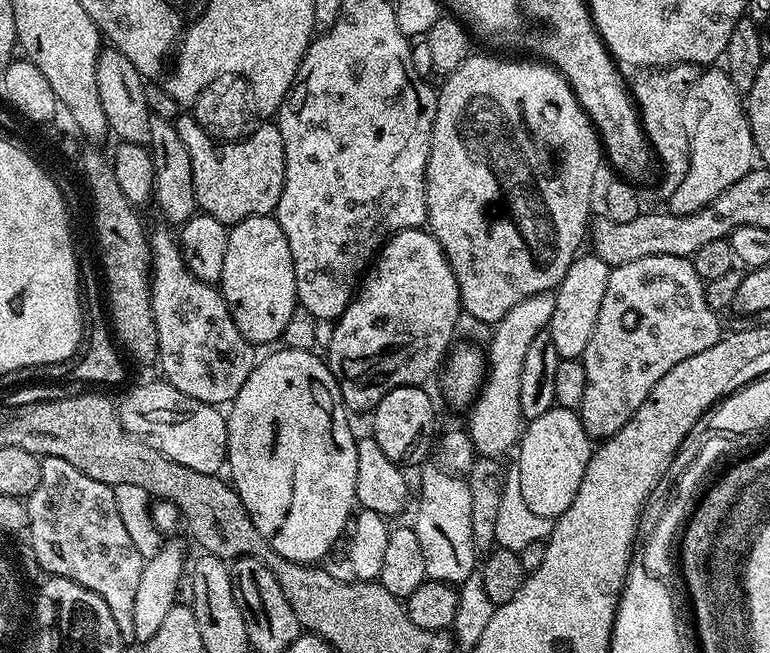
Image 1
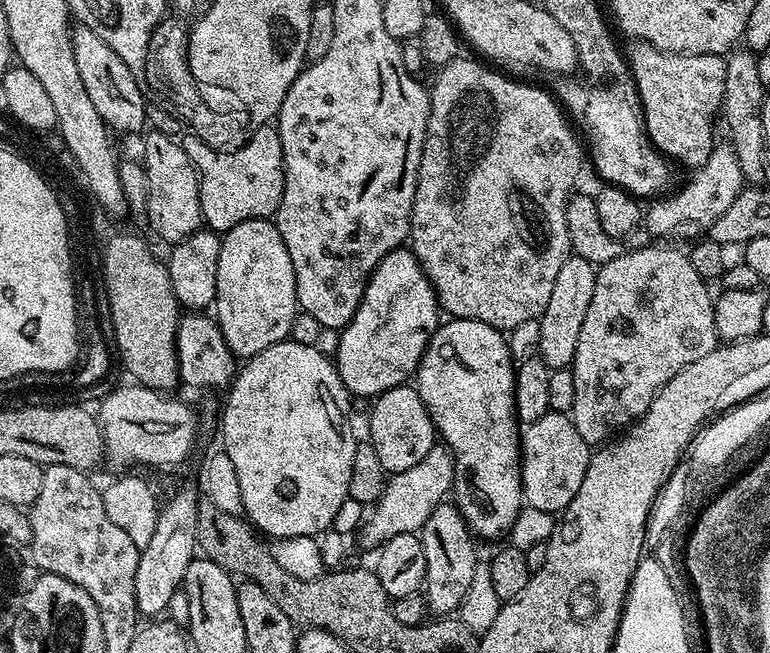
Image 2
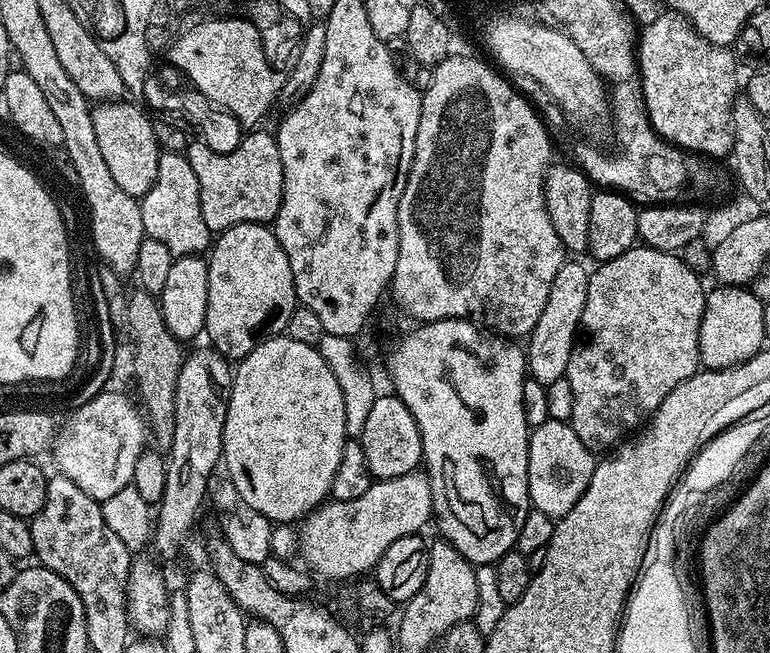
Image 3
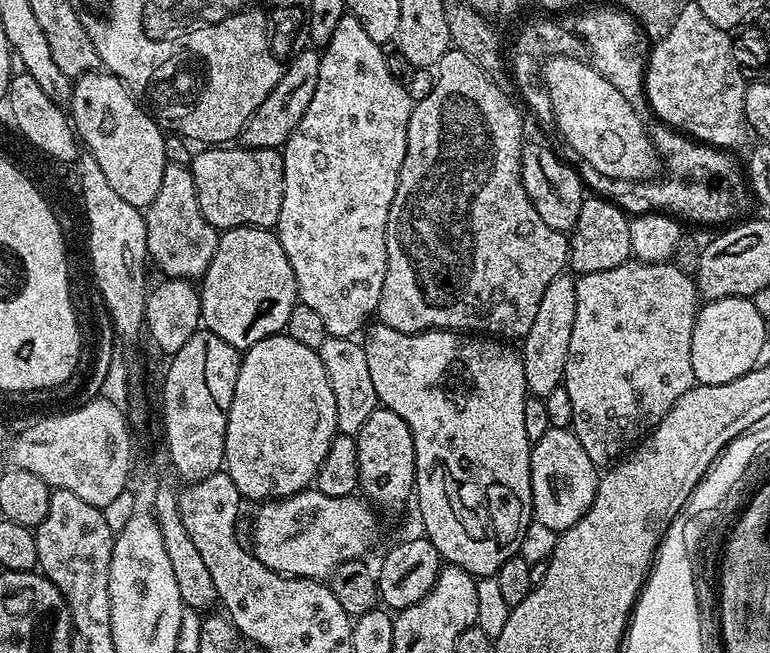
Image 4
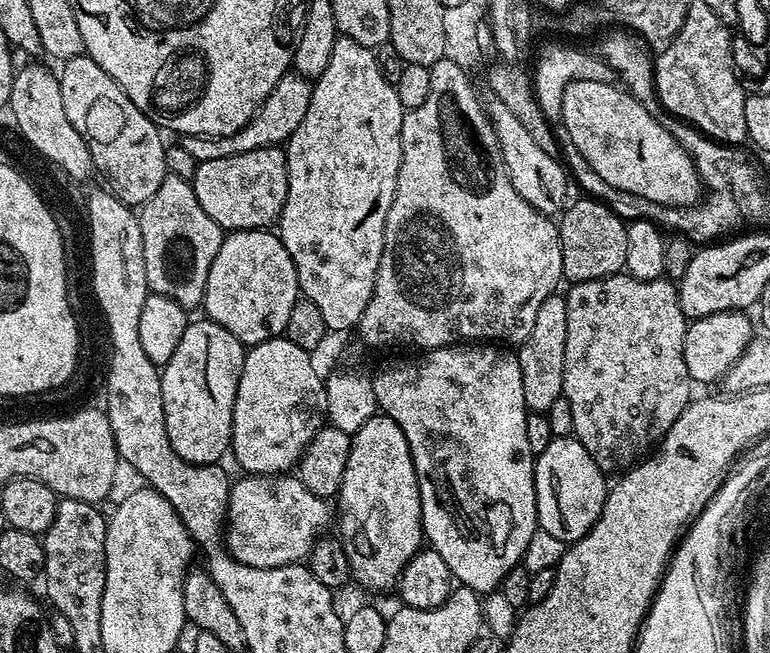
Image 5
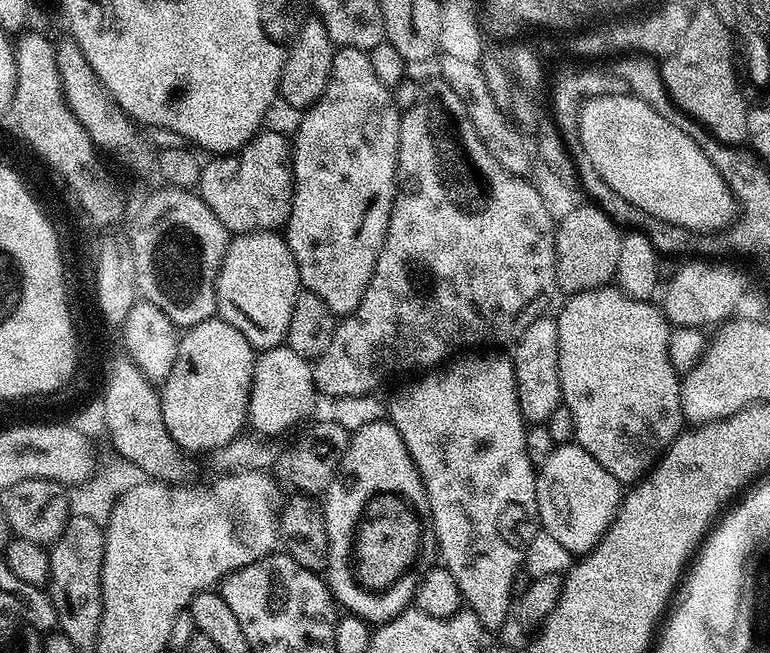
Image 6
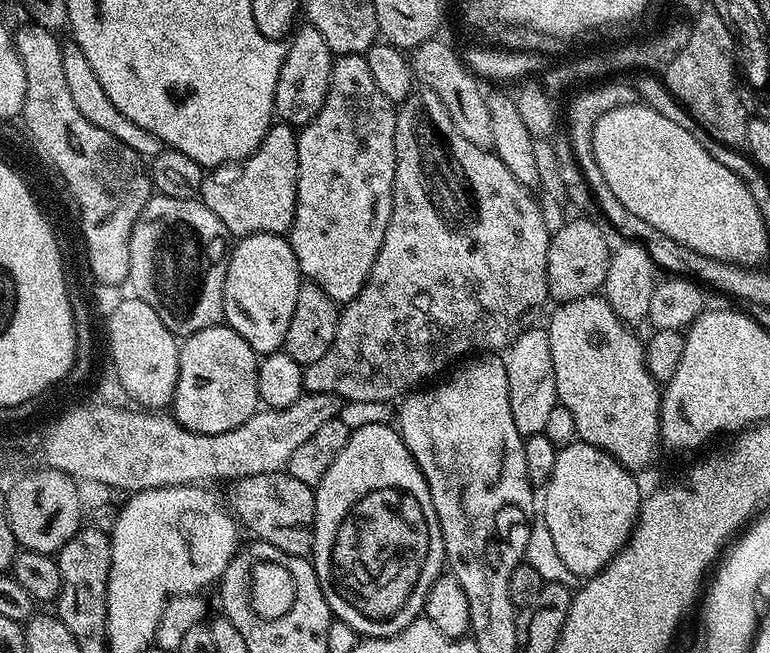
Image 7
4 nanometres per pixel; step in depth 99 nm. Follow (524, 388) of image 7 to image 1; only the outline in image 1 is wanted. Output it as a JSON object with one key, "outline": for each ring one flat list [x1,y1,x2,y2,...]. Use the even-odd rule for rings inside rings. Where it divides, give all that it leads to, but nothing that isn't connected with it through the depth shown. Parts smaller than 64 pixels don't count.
{"outline":[[594,254,577,255,571,266,566,270,566,278,554,290,554,312,548,322,546,331,554,338,554,350,558,350,561,360,579,360,586,350,586,342,590,342,590,334,594,334,594,322,598,322,598,306,602,306,602,297,606,295,609,267,602,258]]}

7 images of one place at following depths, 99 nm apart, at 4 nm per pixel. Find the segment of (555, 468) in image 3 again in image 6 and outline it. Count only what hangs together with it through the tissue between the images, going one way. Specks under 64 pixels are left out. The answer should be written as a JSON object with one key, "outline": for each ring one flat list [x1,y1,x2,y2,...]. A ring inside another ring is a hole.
{"outline":[[569,442,553,447,536,477,536,515,538,524,573,554,591,552,612,525,620,508,622,485,610,470,598,466,580,445]]}

